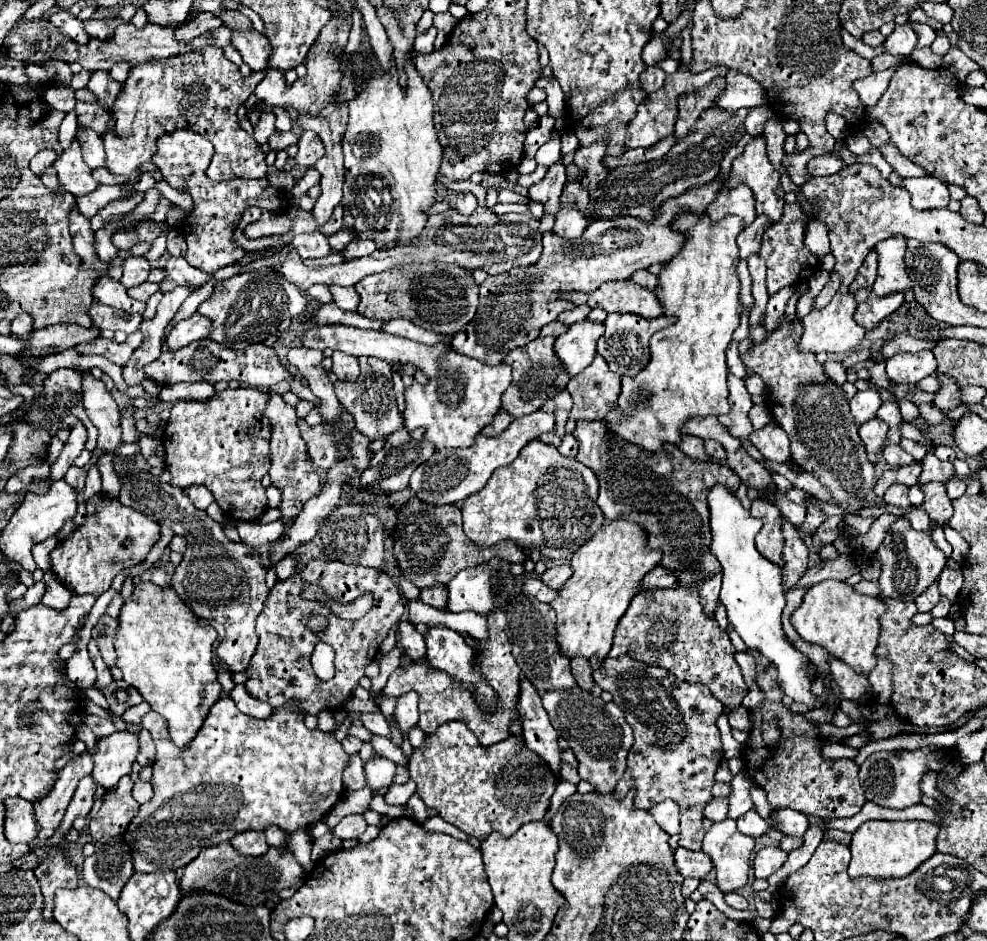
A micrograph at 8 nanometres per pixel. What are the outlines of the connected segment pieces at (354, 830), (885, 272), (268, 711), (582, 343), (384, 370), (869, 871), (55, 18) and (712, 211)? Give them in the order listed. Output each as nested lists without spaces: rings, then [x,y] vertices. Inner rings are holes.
[[[352,814],[340,820],[340,824],[334,828],[334,834],[338,834],[340,838],[358,838],[364,830],[366,830],[366,822],[362,814]]]
[[[890,236],[876,244],[878,254],[878,278],[874,284],[876,296],[886,296],[888,292],[906,292],[910,290],[910,278],[904,266],[904,236]]]
[[[242,684],[232,690],[230,698],[236,702],[238,710],[244,712],[244,714],[248,714],[248,716],[254,716],[254,718],[270,718],[274,714],[274,708],[270,704],[254,698],[254,696],[250,696],[248,690]]]
[[[580,320],[568,328],[562,336],[556,338],[556,354],[564,362],[564,368],[572,376],[580,374],[586,366],[592,364],[596,356],[596,342],[604,334],[604,324]]]
[[[360,356],[360,376],[356,382],[334,382],[334,392],[342,404],[344,410],[348,410],[354,416],[356,428],[372,440],[380,436],[390,436],[392,432],[400,430],[404,426],[404,420],[398,412],[396,398],[394,398],[394,388],[392,388],[392,364],[380,358],[370,358],[370,356]]]
[[[868,820],[854,834],[850,842],[850,868],[848,874],[856,876],[872,876],[872,878],[892,878],[892,876],[908,876],[914,872],[924,860],[928,860],[936,852],[936,834],[938,824],[932,822],[888,822],[888,820]]]
[[[56,12],[56,14],[52,14],[50,16],[50,22],[62,32],[62,34],[66,34],[66,36],[70,36],[74,42],[78,42],[78,44],[84,44],[84,42],[88,42],[88,34],[84,32],[84,24],[76,18],[76,16],[72,16],[70,12]]]
[[[744,134],[740,138],[740,142],[736,146],[732,146],[726,152],[724,160],[720,162],[720,174],[718,174],[720,190],[718,190],[718,196],[714,198],[714,202],[706,210],[712,220],[720,220],[726,214],[736,214],[744,220],[744,224],[752,224],[752,220],[756,218],[756,208],[754,208],[756,202],[754,202],[752,190],[746,184],[740,184],[736,188],[728,186],[728,178],[732,172],[732,160],[744,152],[744,146],[748,144],[748,140],[750,140],[750,134]]]

